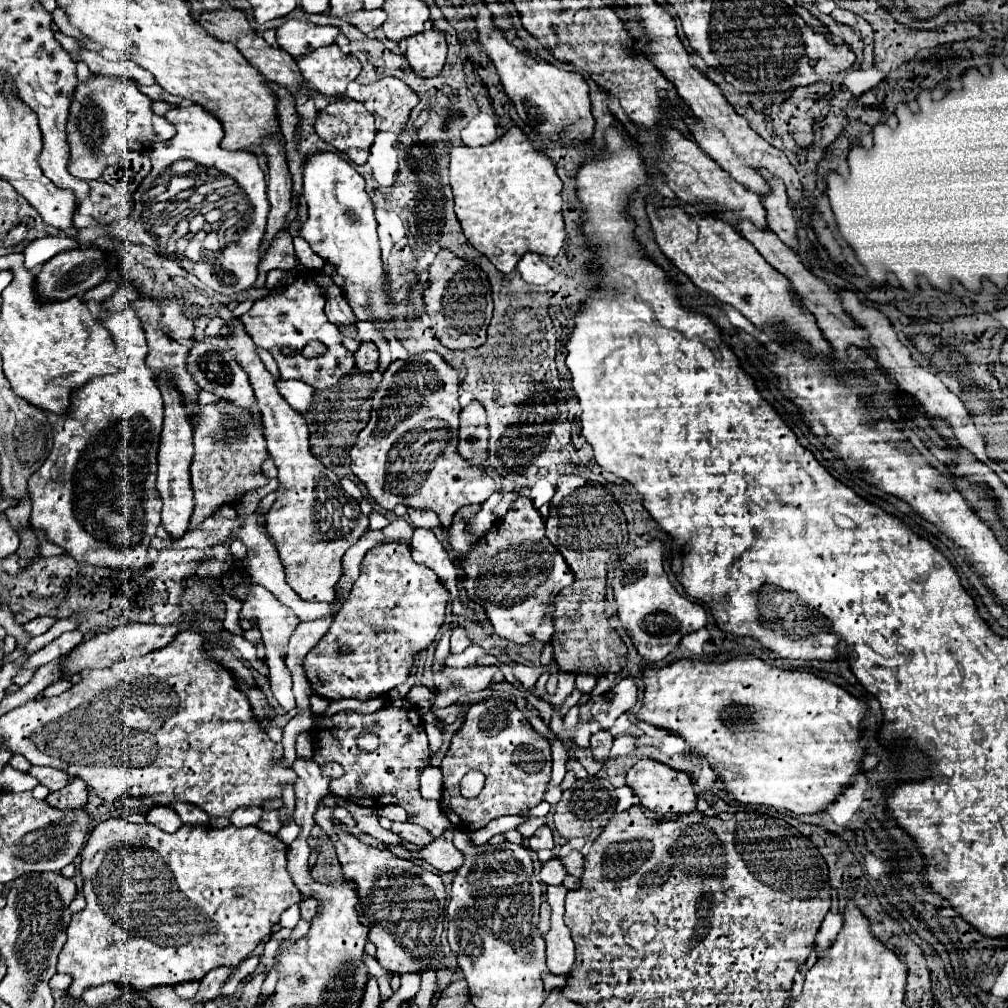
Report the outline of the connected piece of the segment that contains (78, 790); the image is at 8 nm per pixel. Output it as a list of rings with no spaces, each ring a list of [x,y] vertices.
[[[76,777],[64,789],[50,793],[46,803],[56,809],[86,809],[86,803],[88,803],[86,783]]]

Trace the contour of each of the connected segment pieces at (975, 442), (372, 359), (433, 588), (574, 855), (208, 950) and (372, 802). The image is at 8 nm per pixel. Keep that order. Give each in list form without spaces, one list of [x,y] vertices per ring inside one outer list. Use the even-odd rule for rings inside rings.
[[[968,423],[968,425],[958,425],[958,427],[954,427],[954,431],[956,431],[956,435],[958,435],[958,441],[962,441],[962,445],[970,451],[970,453],[974,453],[980,461],[988,461],[988,457],[986,457],[986,449],[984,449],[984,439],[982,439],[982,435],[978,433],[978,429],[974,427],[974,423]]]
[[[360,341],[358,351],[354,353],[356,365],[360,371],[366,373],[374,373],[378,367],[378,347],[374,341]]]
[[[380,543],[372,547],[360,565],[360,577],[352,585],[352,591],[348,599],[344,601],[342,609],[336,613],[328,633],[322,637],[322,641],[308,651],[304,657],[304,669],[310,679],[312,691],[316,695],[322,695],[326,699],[374,699],[380,697],[388,691],[392,691],[398,685],[404,685],[412,659],[416,653],[422,649],[428,649],[430,643],[436,639],[440,627],[444,625],[446,619],[446,605],[450,601],[450,593],[446,587],[440,583],[438,575],[424,567],[414,563],[410,555],[410,547],[402,543]],[[340,645],[350,645],[352,655],[350,657],[338,657],[338,647]],[[324,671],[334,677],[332,687],[324,687]]]
[[[570,851],[568,855],[558,857],[558,859],[566,867],[568,875],[574,875],[574,877],[580,877],[582,875],[582,871],[584,871],[584,857],[578,851]]]
[[[108,819],[100,823],[90,833],[90,839],[82,849],[82,865],[80,865],[80,873],[84,879],[82,893],[88,905],[84,911],[72,915],[72,921],[68,925],[68,939],[58,957],[58,973],[68,973],[74,979],[68,993],[74,999],[80,999],[80,995],[88,987],[96,987],[102,983],[126,983],[126,985],[132,985],[132,989],[136,991],[144,991],[158,985],[178,985],[182,981],[200,981],[208,971],[216,967],[236,967],[240,961],[250,957],[250,953],[266,935],[272,933],[270,927],[278,923],[280,915],[300,899],[300,891],[296,889],[286,869],[286,853],[288,853],[288,847],[276,835],[266,835],[264,831],[258,831],[258,827],[240,829],[240,827],[234,827],[232,823],[224,829],[214,829],[208,825],[198,825],[198,827],[182,825],[176,833],[166,833],[154,825],[148,825],[148,823],[134,825],[134,823],[128,823],[126,819]]]
[[[386,703],[380,711],[370,715],[342,711],[334,713],[312,727],[312,739],[316,741],[314,761],[324,767],[334,761],[340,763],[344,775],[330,781],[332,795],[344,797],[362,807],[378,807],[378,805],[400,805],[408,813],[408,821],[426,827],[434,837],[440,837],[444,831],[454,825],[446,819],[442,805],[438,801],[428,801],[420,795],[420,771],[428,767],[430,751],[428,737],[424,733],[420,715],[414,715],[414,708],[405,706],[404,713],[412,711],[412,715],[390,715],[390,703]],[[360,733],[376,733],[380,737],[380,745],[376,751],[366,753],[356,745],[356,737]],[[382,735],[386,735],[386,745],[382,747]]]

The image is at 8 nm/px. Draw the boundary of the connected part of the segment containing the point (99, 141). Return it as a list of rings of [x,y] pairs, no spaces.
[[[92,75],[90,81],[76,87],[70,107],[70,173],[84,181],[100,179],[108,165],[120,161],[120,155],[128,151],[146,151],[158,139],[166,141],[172,135],[174,125],[170,125],[164,117],[152,113],[150,97],[140,93],[132,79],[118,81],[116,77]]]

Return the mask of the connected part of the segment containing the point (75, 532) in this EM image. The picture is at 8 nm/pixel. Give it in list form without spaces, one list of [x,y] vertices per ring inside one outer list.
[[[102,307],[98,315],[104,317],[102,325],[110,331],[114,341],[128,347],[128,361],[114,375],[96,377],[84,387],[72,391],[72,409],[68,415],[46,413],[54,431],[54,447],[42,469],[38,469],[38,475],[30,479],[30,523],[32,527],[42,529],[48,541],[62,547],[80,563],[136,571],[150,567],[148,547],[152,537],[156,537],[156,527],[160,525],[162,499],[156,491],[156,455],[164,405],[158,385],[146,371],[144,359],[148,347],[136,311],[126,307],[126,311],[110,313]]]

